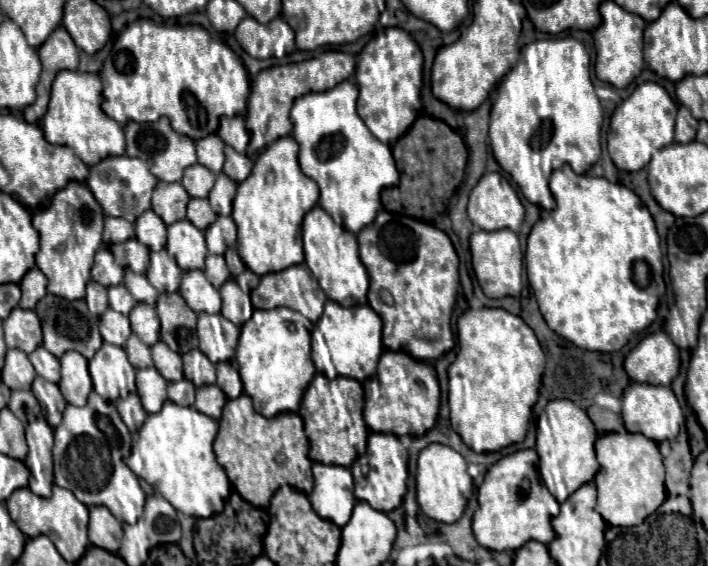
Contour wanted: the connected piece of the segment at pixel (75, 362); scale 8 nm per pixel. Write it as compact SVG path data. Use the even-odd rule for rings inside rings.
M68 351L60 359L60 363L62 363L62 379L58 385L60 385L64 399L72 405L84 405L92 391L88 361L80 353Z

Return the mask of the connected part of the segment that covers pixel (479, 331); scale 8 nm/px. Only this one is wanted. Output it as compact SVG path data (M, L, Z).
M468 309L458 317L458 355L448 369L450 423L462 441L476 453L490 453L520 443L526 437L528 421L538 399L544 374L544 351L538 347L534 331L516 315L504 309Z

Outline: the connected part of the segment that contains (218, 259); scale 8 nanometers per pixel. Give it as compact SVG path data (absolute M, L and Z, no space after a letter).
M208 255L206 257L204 275L208 277L208 281L212 281L212 285L216 289L220 289L224 285L224 281L230 279L230 273L228 273L228 267L226 267L224 257L222 255Z

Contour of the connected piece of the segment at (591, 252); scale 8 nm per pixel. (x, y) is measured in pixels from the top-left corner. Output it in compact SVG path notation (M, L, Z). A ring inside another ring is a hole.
M568 165L550 175L548 187L556 199L556 209L544 213L532 227L525 252L528 281L540 305L540 313L556 335L568 339L580 349L602 353L618 351L632 335L644 331L656 319L658 301L663 295L660 287L664 288L664 285L658 275L662 273L662 251L658 251L660 239L654 219L628 187L610 183L604 177L578 175ZM640 261L648 265L648 283L644 287L634 281L634 267Z

